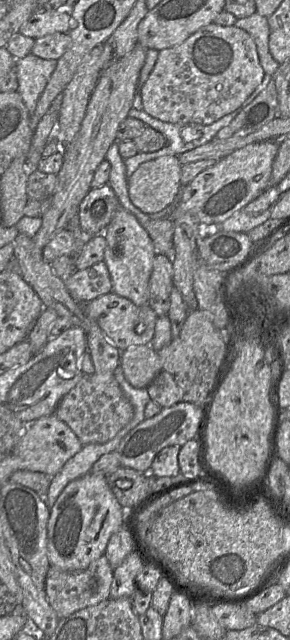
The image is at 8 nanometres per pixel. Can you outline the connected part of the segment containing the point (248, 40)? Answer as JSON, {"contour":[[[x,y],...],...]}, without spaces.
{"contour":[[[212,22],[182,44],[159,51],[156,63],[140,90],[143,110],[156,119],[172,124],[212,124],[240,108],[262,83],[264,76],[253,37],[236,26],[221,26]]]}

